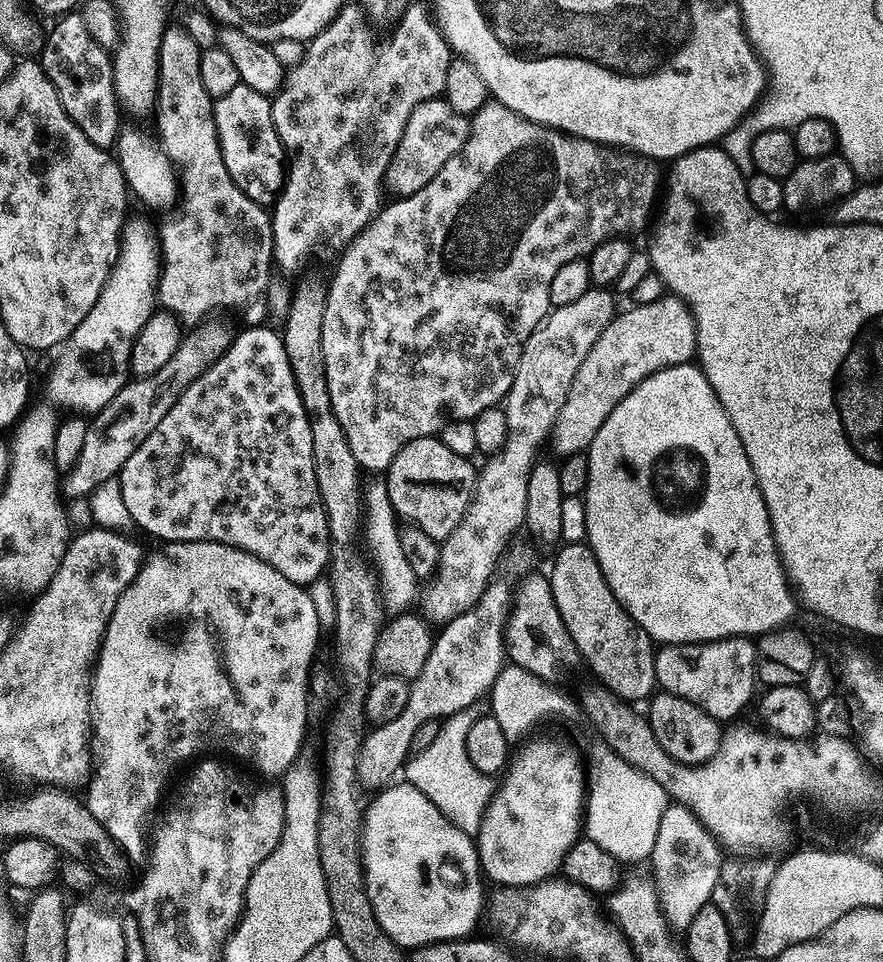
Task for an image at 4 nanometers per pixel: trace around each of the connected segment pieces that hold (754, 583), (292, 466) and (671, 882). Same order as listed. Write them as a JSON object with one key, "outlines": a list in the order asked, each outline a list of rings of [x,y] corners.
{"outlines":[[[[689,362],[663,368],[653,376],[647,376],[639,386],[630,390],[630,394],[626,394],[626,398],[622,398],[622,402],[618,402],[618,406],[614,406],[614,410],[610,410],[610,418],[602,422],[598,434],[594,434],[594,442],[586,451],[588,485],[584,487],[583,495],[588,535],[586,543],[592,549],[594,558],[598,558],[598,566],[610,590],[614,590],[614,598],[618,598],[620,605],[653,641],[661,645],[701,644],[707,640],[725,640],[731,636],[759,638],[766,632],[775,632],[787,625],[784,623],[795,614],[798,600],[788,573],[784,571],[784,563],[780,561],[770,514],[766,510],[758,478],[754,478],[754,466],[750,466],[750,458],[746,458],[746,450],[742,450],[742,438],[738,438],[738,430],[734,430],[734,422],[730,422],[730,414],[722,410],[718,394],[714,394],[699,366]]],[[[248,326],[245,332],[236,332],[228,348],[201,376],[194,378],[190,386],[166,410],[166,418],[154,426],[150,438],[126,458],[126,466],[122,466],[118,483],[122,490],[122,502],[126,502],[126,510],[130,514],[133,525],[152,536],[157,536],[160,542],[174,540],[209,540],[226,546],[234,546],[262,558],[274,570],[286,574],[290,582],[311,586],[325,575],[330,564],[332,541],[328,538],[328,515],[318,490],[318,478],[314,474],[314,442],[310,439],[310,422],[306,418],[306,410],[302,406],[302,398],[298,394],[298,386],[294,382],[294,374],[290,370],[290,358],[286,358],[284,337],[269,326]]],[[[672,802],[662,814],[654,850],[648,860],[650,865],[652,864],[652,876],[656,882],[656,892],[659,894],[660,908],[665,918],[673,929],[686,930],[690,922],[694,920],[695,914],[698,914],[698,910],[711,903],[714,886],[720,880],[724,854],[719,841],[688,807]]]]}

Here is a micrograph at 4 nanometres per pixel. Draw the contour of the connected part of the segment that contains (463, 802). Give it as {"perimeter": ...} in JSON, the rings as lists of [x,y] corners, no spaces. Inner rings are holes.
{"perimeter":[[[463,708],[447,717],[441,723],[438,736],[427,748],[409,755],[406,761],[407,783],[414,785],[458,830],[475,834],[480,831],[480,824],[488,810],[488,804],[495,796],[498,784],[493,777],[482,774],[482,770],[474,767],[470,762],[470,754],[466,754],[466,733],[474,719],[472,708]]]}

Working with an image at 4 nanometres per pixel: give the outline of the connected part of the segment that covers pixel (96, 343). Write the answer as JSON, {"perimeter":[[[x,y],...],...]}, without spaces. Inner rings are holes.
{"perimeter":[[[129,219],[120,234],[116,265],[112,267],[106,286],[102,286],[102,294],[98,294],[98,302],[94,302],[90,314],[78,322],[78,330],[74,330],[59,349],[60,357],[48,380],[48,388],[58,401],[70,404],[81,413],[95,414],[128,383],[128,362],[134,338],[138,338],[158,302],[156,283],[160,280],[161,263],[153,229],[151,232],[144,223]]]}

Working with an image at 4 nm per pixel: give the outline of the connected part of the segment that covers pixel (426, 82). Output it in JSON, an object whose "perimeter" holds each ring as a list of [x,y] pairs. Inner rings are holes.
{"perimeter":[[[345,3],[337,12],[336,16],[319,32],[318,35],[307,41],[304,53],[298,63],[291,65],[284,73],[284,80],[280,88],[271,97],[272,117],[274,118],[274,130],[284,147],[286,157],[286,175],[284,177],[284,188],[277,196],[275,204],[271,205],[270,215],[272,217],[272,254],[277,269],[284,272],[300,272],[308,264],[311,256],[324,256],[327,252],[343,253],[360,232],[363,232],[372,220],[380,213],[382,199],[380,200],[380,187],[385,187],[386,177],[392,167],[392,159],[398,150],[398,142],[406,130],[406,122],[410,122],[410,114],[427,100],[435,100],[443,93],[446,86],[446,72],[444,68],[362,68],[366,64],[366,58],[370,56],[370,38],[374,35],[374,29],[368,25],[369,17],[359,3]]]}

